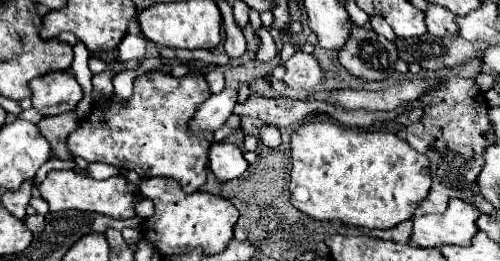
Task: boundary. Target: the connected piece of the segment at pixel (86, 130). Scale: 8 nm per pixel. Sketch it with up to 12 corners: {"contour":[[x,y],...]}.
{"contour":[[150,71],[100,97],[68,149],[140,177],[206,181],[208,141],[188,117],[200,73]]}

